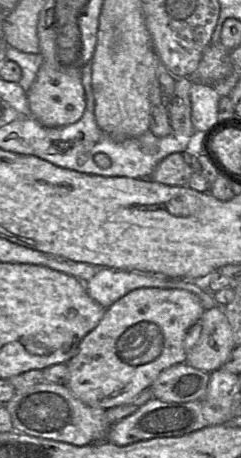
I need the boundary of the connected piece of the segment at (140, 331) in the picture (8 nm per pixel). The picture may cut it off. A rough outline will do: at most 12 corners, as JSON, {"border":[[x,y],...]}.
{"border":[[185,289],[107,308],[65,385],[106,410],[186,361],[205,311]]}

